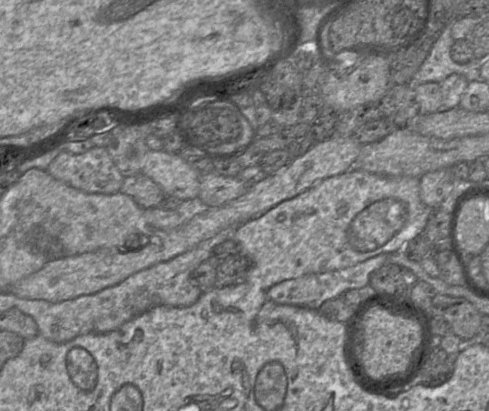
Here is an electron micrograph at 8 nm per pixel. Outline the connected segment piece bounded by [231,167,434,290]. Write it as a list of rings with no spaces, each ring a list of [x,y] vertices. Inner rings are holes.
[[[357,167],[321,180],[303,193],[285,200],[256,219],[234,228],[231,237],[248,260],[245,281],[268,290],[285,280],[354,266],[380,253],[401,251],[405,242],[421,235],[433,208],[420,198],[420,179],[412,176],[387,176]]]

